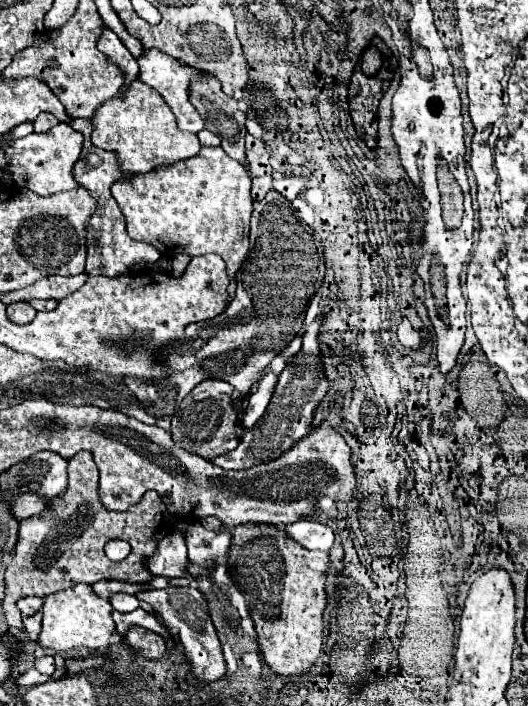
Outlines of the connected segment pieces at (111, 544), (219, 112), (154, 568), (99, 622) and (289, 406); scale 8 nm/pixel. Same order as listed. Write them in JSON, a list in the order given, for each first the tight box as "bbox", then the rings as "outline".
[{"bbox":[104,540,131,562],"outline":[[[110,540],[104,547],[107,557],[115,562],[122,561],[130,554],[131,547],[122,540]]]},{"bbox":[190,74,248,168],"outline":[[[206,74],[206,76],[204,76],[202,80],[198,80],[198,82],[192,82],[190,90],[192,90],[192,94],[190,94],[190,96],[192,96],[192,104],[196,104],[196,108],[198,108],[200,114],[202,114],[202,120],[204,120],[204,124],[206,124],[206,130],[198,132],[200,144],[202,144],[202,146],[218,146],[218,144],[220,144],[218,138],[222,138],[222,144],[220,144],[220,146],[224,148],[224,152],[226,152],[230,158],[234,158],[236,162],[240,162],[244,168],[248,168],[246,150],[244,150],[244,136],[246,136],[246,126],[244,126],[244,122],[246,122],[246,114],[238,110],[236,100],[230,98],[230,96],[226,96],[226,94],[222,92],[220,84],[218,84],[218,78],[214,78],[214,76],[210,76],[210,74]]]},{"bbox":[150,530,188,576],"outline":[[[178,530],[164,536],[158,544],[154,560],[150,560],[150,572],[154,576],[184,576],[188,572],[188,552],[184,534]]]},{"bbox":[38,584,118,654],"outline":[[[78,584],[74,588],[56,592],[46,596],[46,610],[42,618],[42,632],[38,642],[54,652],[62,654],[74,648],[88,648],[88,650],[106,650],[112,644],[112,638],[118,636],[114,620],[110,616],[112,606],[108,600],[100,600],[92,594],[88,584]]]},{"bbox":[210,314,330,470],"outline":[[[318,314],[314,318],[314,322],[308,326],[306,334],[302,336],[302,348],[294,358],[290,358],[290,362],[282,370],[278,384],[276,384],[276,392],[268,404],[268,410],[264,412],[264,416],[252,428],[248,428],[244,432],[244,438],[240,440],[240,446],[236,450],[210,460],[212,464],[225,470],[248,469],[260,464],[260,461],[247,454],[262,454],[262,456],[278,458],[282,452],[286,452],[286,448],[290,448],[294,444],[294,440],[300,440],[302,436],[306,436],[306,432],[310,432],[314,410],[322,402],[322,398],[326,396],[326,392],[330,388],[330,380],[326,378],[326,372],[324,372],[320,342],[318,342],[322,324],[324,324],[324,314]]]}]

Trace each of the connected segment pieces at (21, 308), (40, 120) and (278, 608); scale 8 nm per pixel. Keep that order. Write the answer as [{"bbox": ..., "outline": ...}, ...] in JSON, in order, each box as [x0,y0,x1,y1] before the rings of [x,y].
[{"bbox":[6,302,36,324],"outline":[[[16,302],[16,304],[10,304],[6,308],[6,314],[16,324],[30,324],[34,320],[34,316],[36,316],[36,310],[26,302]]]},{"bbox":[34,112,58,132],"outline":[[[42,112],[42,114],[38,114],[38,118],[34,120],[34,132],[46,132],[46,130],[50,130],[52,126],[56,126],[58,124],[58,120],[50,114],[50,112]]]},{"bbox":[228,524,330,678],"outline":[[[268,524],[232,528],[232,542],[228,548],[228,572],[234,586],[244,594],[248,614],[254,622],[256,640],[262,660],[282,678],[292,678],[308,672],[322,650],[324,610],[326,610],[326,574],[330,570],[330,556],[326,552],[306,550],[302,544],[286,536],[286,530],[276,530]]]}]

